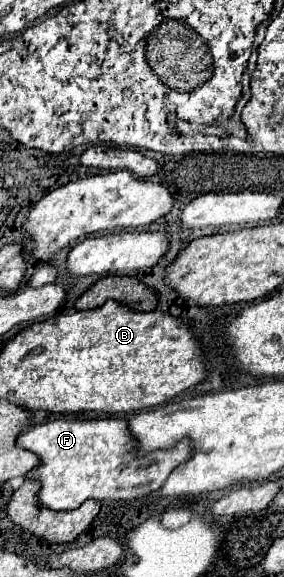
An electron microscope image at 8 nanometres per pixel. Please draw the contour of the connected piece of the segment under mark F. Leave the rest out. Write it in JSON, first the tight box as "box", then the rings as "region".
{"box":[17,418,191,510],"region":[[[95,418],[95,420],[51,420],[51,422],[45,422],[45,424],[37,424],[37,426],[31,426],[29,430],[25,430],[21,436],[17,436],[17,446],[37,454],[39,458],[39,466],[33,468],[33,472],[27,474],[27,480],[37,480],[41,484],[39,488],[39,502],[47,508],[53,508],[53,510],[73,510],[73,508],[79,508],[85,500],[133,500],[133,498],[141,498],[141,496],[147,496],[149,492],[155,492],[155,490],[161,490],[161,486],[165,484],[167,476],[171,474],[173,468],[177,468],[181,462],[185,462],[189,456],[191,456],[191,446],[187,440],[181,440],[177,446],[173,446],[171,450],[157,450],[157,452],[151,452],[143,458],[133,458],[133,454],[129,454],[129,450],[133,450],[133,440],[129,436],[129,430],[127,430],[127,424],[125,420],[115,420],[115,418]]]}

